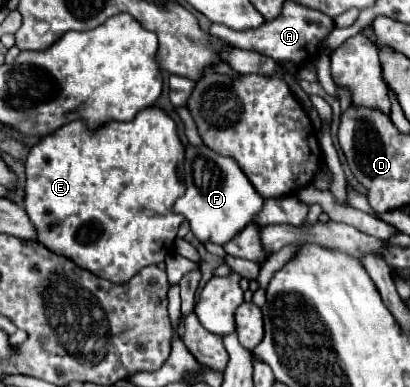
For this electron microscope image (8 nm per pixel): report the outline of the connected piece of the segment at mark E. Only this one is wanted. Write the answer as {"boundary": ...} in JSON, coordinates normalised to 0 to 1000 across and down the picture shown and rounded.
{"boundary":[[[366,276],[366,282],[346,282],[346,292],[337,292],[337,302],[327,302],[322,313],[307,318],[268,318],[254,323],[239,339],[220,339],[210,333],[205,313],[176,313],[166,323],[156,323],[151,333],[141,333],[127,349],[112,349],[98,359],[93,375],[83,375],[63,406],[63,499],[59,499],[59,545],[68,550],[83,592],[88,592],[88,623],[98,633],[107,633],[117,649],[141,654],[161,669],[171,669],[185,690],[210,695],[220,705],[229,705],[234,716],[263,721],[283,736],[302,736],[312,731],[341,695],[361,690],[361,685],[385,685],[390,674],[400,674],[400,664],[410,659],[410,649],[424,638],[424,618],[434,607],[434,587],[449,571],[434,550],[420,545],[424,519],[449,499],[449,478],[434,463],[434,442],[444,426],[444,406],[449,406],[449,375],[434,359],[429,344],[429,318],[390,282]]]}

